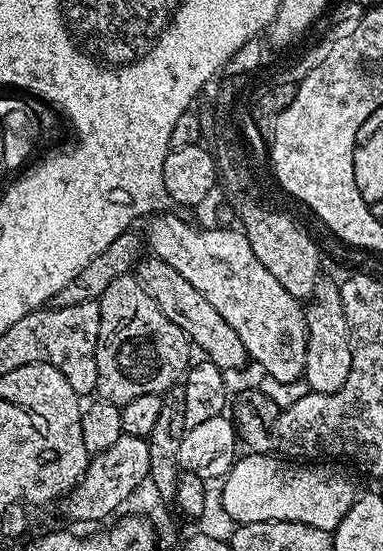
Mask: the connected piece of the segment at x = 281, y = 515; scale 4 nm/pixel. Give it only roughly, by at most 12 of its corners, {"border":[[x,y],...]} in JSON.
{"border":[[242,454],[220,484],[237,525],[332,533],[359,488],[339,468]]}

